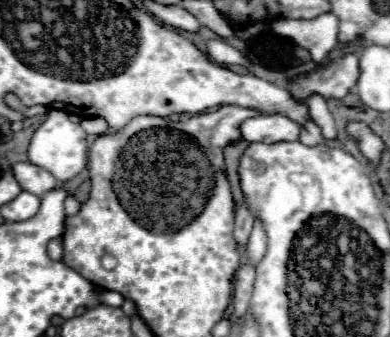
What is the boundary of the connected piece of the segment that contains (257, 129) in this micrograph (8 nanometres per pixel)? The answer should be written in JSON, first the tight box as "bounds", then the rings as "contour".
{"bounds":[241,115,299,143],"contour":[[[257,115],[247,119],[241,125],[241,137],[249,143],[277,143],[277,141],[297,141],[299,139],[299,123],[291,121],[285,115]]]}

